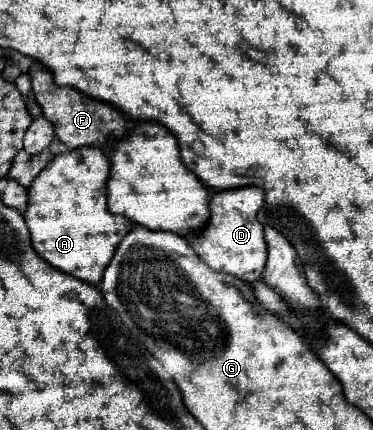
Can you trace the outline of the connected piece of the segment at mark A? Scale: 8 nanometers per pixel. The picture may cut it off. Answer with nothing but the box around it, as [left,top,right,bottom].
[23,147,133,285]

